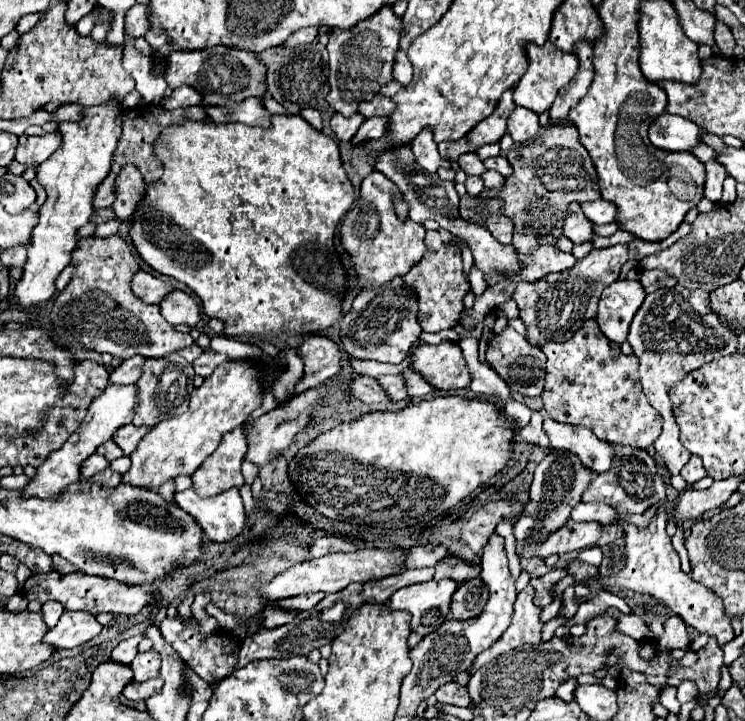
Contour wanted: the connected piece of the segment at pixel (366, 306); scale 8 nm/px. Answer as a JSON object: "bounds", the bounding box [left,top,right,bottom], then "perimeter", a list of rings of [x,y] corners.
{"bounds":[340,276,422,364],"perimeter":[[[396,276],[382,286],[364,288],[354,298],[352,308],[344,314],[340,324],[342,348],[346,354],[358,360],[378,360],[392,364],[404,360],[420,332],[422,326],[418,322],[418,296],[416,290],[402,280],[402,276]]]}

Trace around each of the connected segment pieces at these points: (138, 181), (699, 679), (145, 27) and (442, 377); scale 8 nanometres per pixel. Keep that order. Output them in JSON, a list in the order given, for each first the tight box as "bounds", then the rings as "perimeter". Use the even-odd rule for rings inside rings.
[{"bounds":[112,164,146,224],"perimeter":[[[132,164],[126,166],[126,168],[122,168],[122,172],[120,172],[120,176],[116,178],[116,182],[118,182],[118,184],[116,184],[118,198],[116,198],[116,202],[112,204],[112,208],[114,208],[116,216],[118,216],[122,222],[130,224],[134,212],[138,210],[140,200],[142,200],[144,194],[146,194],[146,184],[144,184],[138,168],[132,166]]]},{"bounds":[666,638,722,694],"perimeter":[[[710,638],[710,642],[704,646],[704,650],[698,650],[698,662],[692,668],[670,668],[670,680],[666,684],[678,686],[682,680],[694,680],[700,686],[700,694],[714,692],[718,688],[720,680],[720,668],[722,668],[722,648],[716,638]]]},{"bounds":[126,4,150,38],"perimeter":[[[134,4],[126,12],[126,32],[134,38],[144,36],[150,30],[150,12],[148,4]]]},{"bounds":[412,340,472,390],"perimeter":[[[448,340],[436,344],[436,346],[430,346],[430,344],[418,346],[418,350],[414,350],[414,354],[412,354],[412,370],[416,370],[418,374],[422,374],[438,390],[468,388],[470,380],[472,380],[470,374],[468,374],[468,370],[466,370],[462,348],[458,346],[458,342],[448,342]]]}]

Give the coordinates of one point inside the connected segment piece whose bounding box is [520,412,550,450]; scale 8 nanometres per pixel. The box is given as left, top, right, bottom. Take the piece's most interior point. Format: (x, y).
(534, 434)

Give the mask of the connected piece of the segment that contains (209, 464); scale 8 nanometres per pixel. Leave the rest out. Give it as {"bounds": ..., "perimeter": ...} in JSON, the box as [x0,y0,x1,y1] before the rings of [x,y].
{"bounds":[192,428,246,496],"perimeter":[[[236,428],[224,436],[216,452],[200,464],[200,468],[192,474],[194,490],[200,496],[214,496],[232,486],[242,488],[244,478],[240,472],[240,464],[246,454],[246,438],[242,428]]]}

